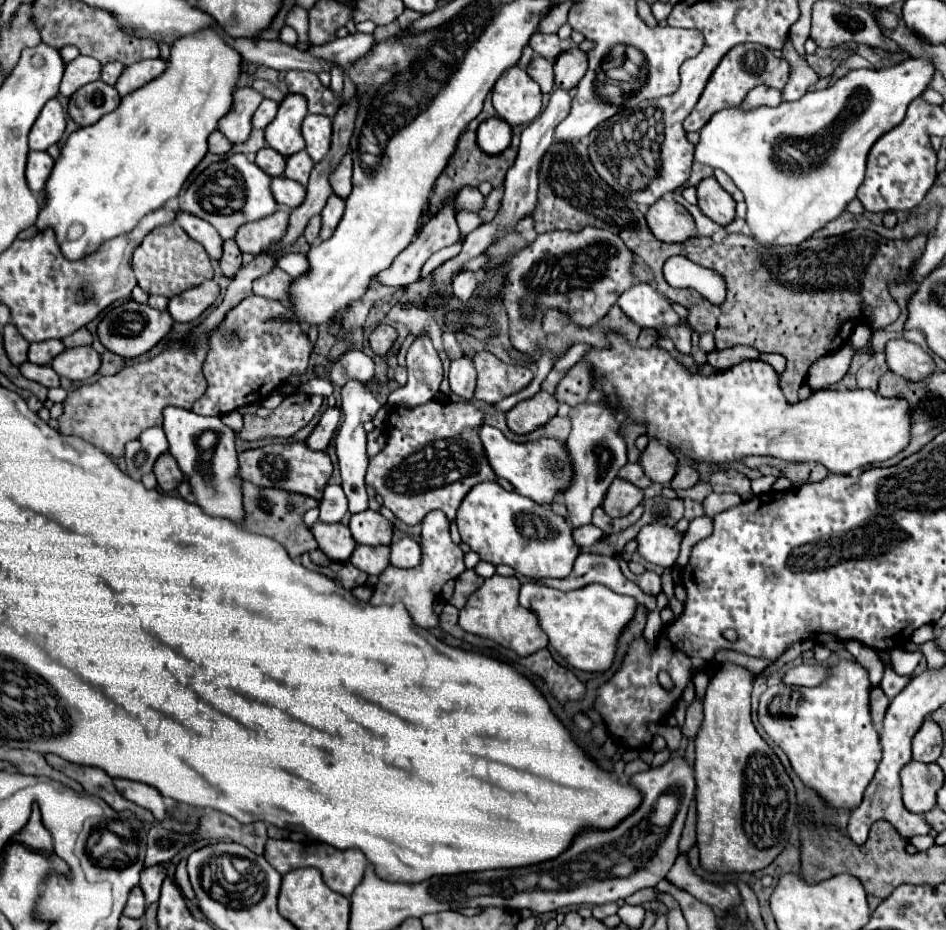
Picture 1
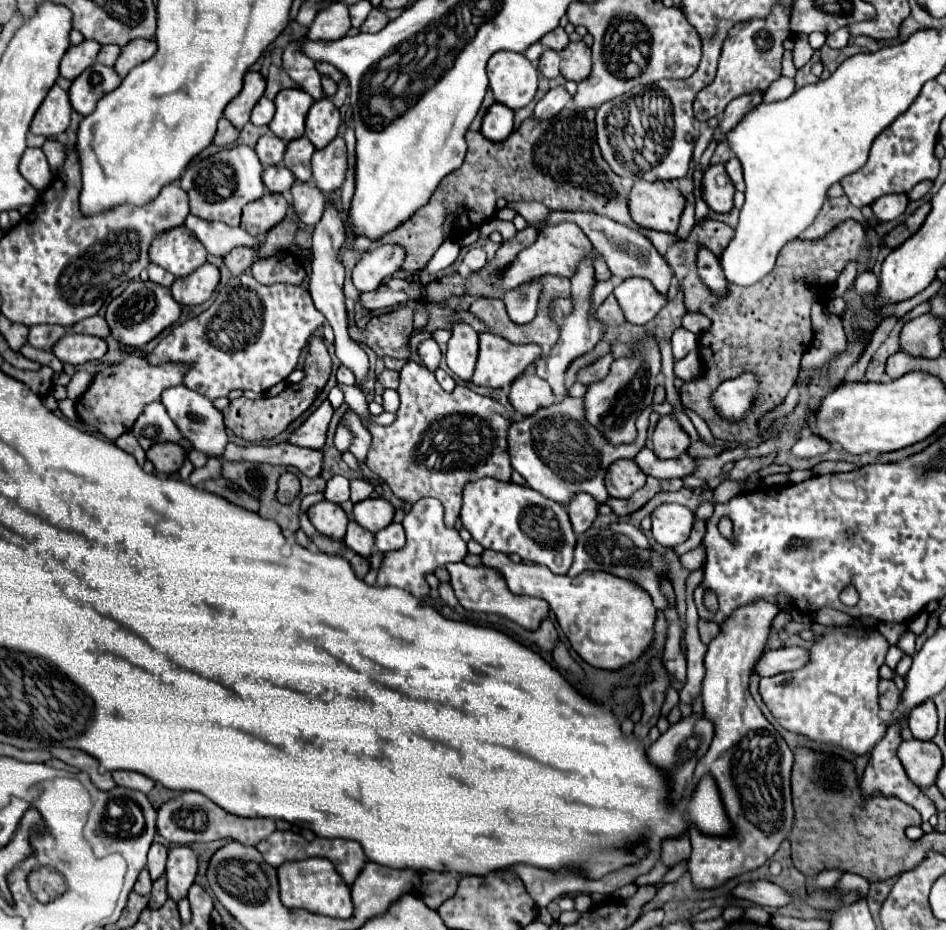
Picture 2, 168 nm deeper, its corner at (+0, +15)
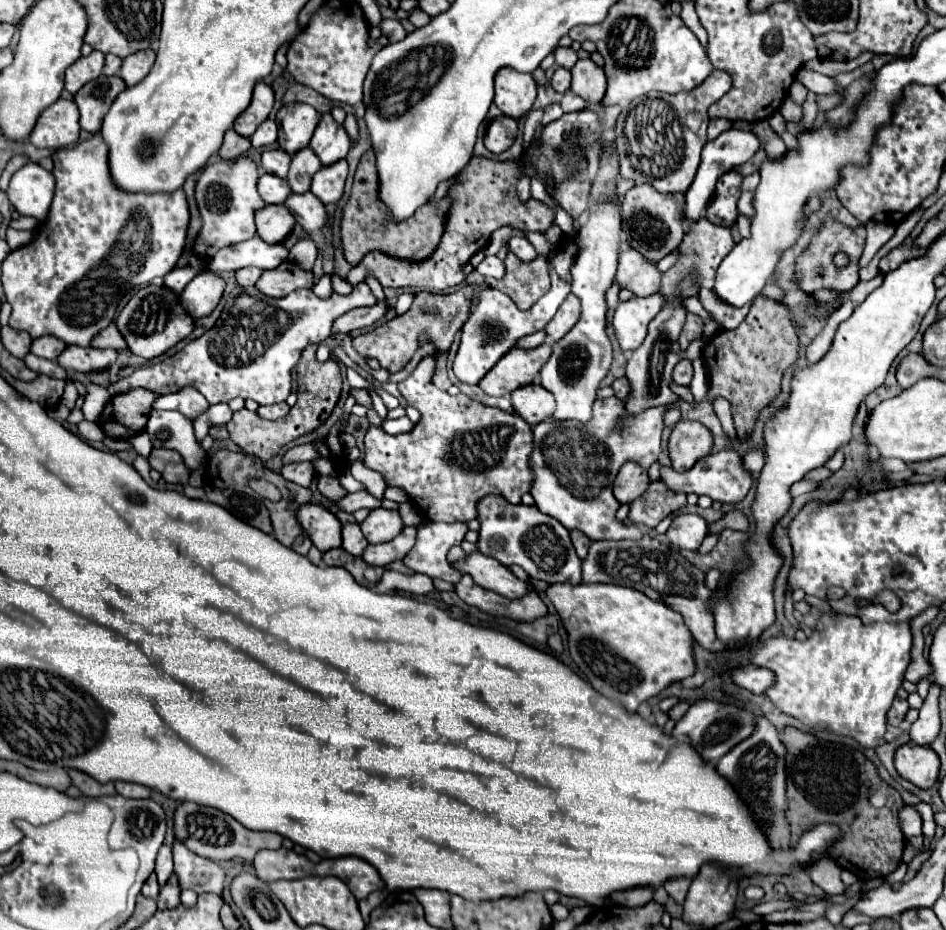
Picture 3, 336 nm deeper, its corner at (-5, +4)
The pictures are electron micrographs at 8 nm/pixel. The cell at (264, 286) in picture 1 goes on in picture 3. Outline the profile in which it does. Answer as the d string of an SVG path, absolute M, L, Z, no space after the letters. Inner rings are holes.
M284 261L280 267L272 271L264 271L256 283L258 291L262 291L268 297L286 297L288 293L300 287L312 287L312 285L314 285L312 271L306 271L292 261Z

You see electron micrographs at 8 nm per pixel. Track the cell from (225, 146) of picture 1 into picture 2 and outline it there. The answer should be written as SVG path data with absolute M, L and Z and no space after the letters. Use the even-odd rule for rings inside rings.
M221 118L213 144L217 144L217 146L229 146L229 144L233 144L237 140L237 136L239 136L239 130L227 118Z

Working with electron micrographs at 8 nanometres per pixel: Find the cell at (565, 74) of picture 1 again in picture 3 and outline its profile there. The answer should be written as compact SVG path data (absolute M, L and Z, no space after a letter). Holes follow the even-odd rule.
M578 59L572 71L572 91L586 99L586 103L596 105L604 99L606 93L606 75L604 69L592 63L590 59Z

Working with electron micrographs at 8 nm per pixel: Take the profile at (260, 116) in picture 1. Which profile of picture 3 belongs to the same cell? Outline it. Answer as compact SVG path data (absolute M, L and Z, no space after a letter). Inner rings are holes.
M266 119L266 121L256 129L256 133L250 137L250 141L252 141L254 147L272 145L272 143L276 143L276 133L278 133L278 125L276 125L272 119Z

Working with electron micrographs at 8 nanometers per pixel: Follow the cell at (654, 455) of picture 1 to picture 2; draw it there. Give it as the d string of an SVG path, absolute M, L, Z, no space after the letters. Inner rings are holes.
M661 416L655 430L653 430L653 452L655 456L667 460L667 458L677 458L689 448L689 438L685 430L673 422L669 416Z

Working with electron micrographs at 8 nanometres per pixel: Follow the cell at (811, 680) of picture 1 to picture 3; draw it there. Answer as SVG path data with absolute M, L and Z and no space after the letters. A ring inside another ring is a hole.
M744 665L732 669L730 677L738 687L748 689L752 693L764 693L764 689L770 687L770 683L774 683L774 673L756 665Z

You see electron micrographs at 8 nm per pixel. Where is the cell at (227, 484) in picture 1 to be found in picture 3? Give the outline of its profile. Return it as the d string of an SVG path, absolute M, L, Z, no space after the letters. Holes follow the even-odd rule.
M186 385L186 387L182 387L176 393L162 395L162 397L158 397L154 401L154 409L176 409L176 411L186 413L186 417L190 417L190 419L196 419L198 415L202 415L208 407L210 407L210 403L192 385Z

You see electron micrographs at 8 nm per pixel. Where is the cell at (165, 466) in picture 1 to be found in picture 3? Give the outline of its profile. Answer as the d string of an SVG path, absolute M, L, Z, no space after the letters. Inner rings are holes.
M152 449L148 461L150 467L156 469L166 483L186 483L190 477L182 457L172 449Z

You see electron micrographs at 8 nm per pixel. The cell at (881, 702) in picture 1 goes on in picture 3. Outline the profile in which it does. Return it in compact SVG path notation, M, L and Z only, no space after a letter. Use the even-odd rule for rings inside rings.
M896 697L894 703L892 703L892 707L890 707L890 711L888 711L888 723L890 725L900 725L904 721L906 711L908 711L908 703L904 699Z

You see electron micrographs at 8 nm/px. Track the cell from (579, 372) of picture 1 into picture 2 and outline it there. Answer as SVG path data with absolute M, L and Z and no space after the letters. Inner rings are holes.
M605 354L605 356L601 356L599 360L595 360L593 364L583 366L583 368L577 372L577 382L581 382L581 384L587 386L587 384L591 384L591 382L597 382L597 380L605 378L605 376L609 374L611 362L613 362L613 356L611 356L611 354Z

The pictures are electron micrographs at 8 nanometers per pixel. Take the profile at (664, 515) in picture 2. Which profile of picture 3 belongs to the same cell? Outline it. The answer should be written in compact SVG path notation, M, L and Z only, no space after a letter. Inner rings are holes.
M680 513L674 517L666 537L672 545L676 545L680 549L696 551L702 545L706 533L708 533L708 523L704 517Z

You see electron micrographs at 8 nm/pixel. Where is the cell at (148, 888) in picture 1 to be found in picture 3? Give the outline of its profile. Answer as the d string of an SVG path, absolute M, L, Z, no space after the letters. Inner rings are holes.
M162 845L160 851L158 851L158 857L156 857L156 875L158 875L160 887L172 875L172 849L168 845Z

